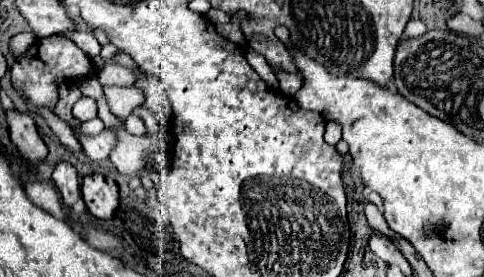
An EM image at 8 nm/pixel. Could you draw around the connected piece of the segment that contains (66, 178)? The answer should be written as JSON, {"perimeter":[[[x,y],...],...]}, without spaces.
{"perimeter":[[[59,163],[53,171],[53,183],[57,187],[57,191],[61,193],[63,205],[73,207],[77,199],[81,199],[81,187],[79,187],[79,179],[77,179],[77,171],[73,165],[67,163]]]}

